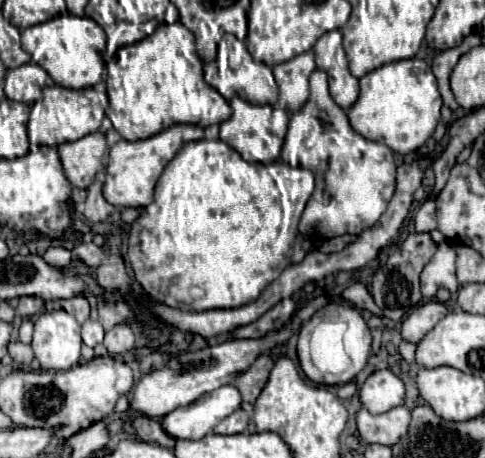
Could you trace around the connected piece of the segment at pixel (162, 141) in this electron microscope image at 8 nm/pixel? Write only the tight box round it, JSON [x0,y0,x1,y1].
[103,125,205,207]

